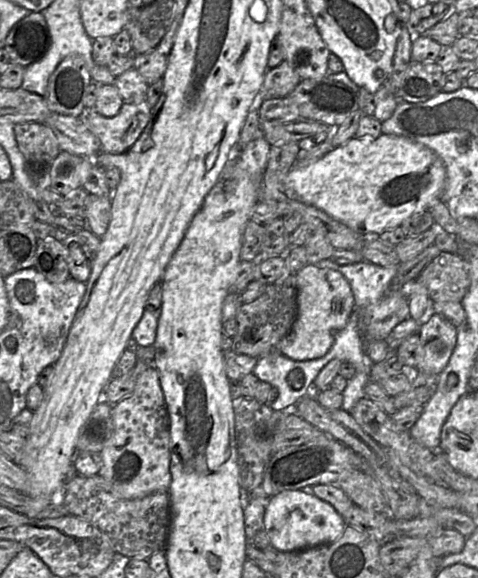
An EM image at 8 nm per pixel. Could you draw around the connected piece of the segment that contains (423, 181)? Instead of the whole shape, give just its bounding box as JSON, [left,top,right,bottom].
[285,134,446,234]

